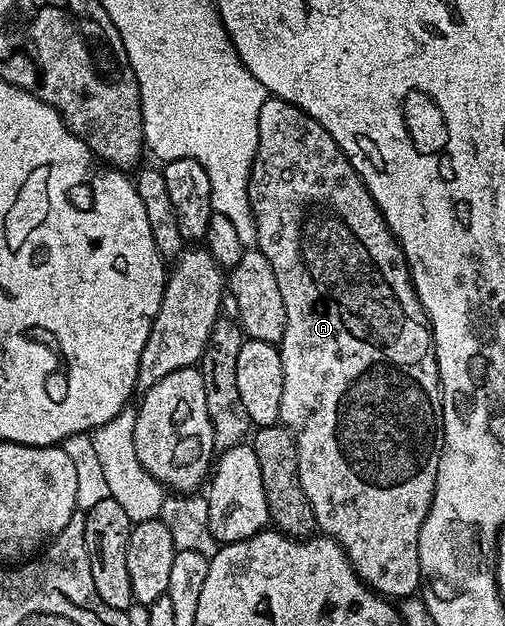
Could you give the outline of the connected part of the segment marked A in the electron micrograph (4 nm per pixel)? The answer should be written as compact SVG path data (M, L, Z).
M275 97L268 98L258 113L258 149L252 162L250 183L254 188L252 216L256 219L256 247L266 257L266 261L270 261L270 269L274 269L274 278L277 279L278 289L282 293L282 305L286 305L286 329L278 344L282 357L280 423L291 431L296 442L298 477L302 481L302 489L306 489L306 501L310 501L314 509L317 528L343 549L352 562L356 575L365 580L373 591L385 597L417 594L422 587L420 530L436 491L444 422L432 329L412 284L408 262L404 260L402 249L396 244L392 230L386 225L374 197L370 197L366 185L358 177L354 165L350 165L346 153L338 149L334 137L330 137L330 133L326 133L326 129L322 129L322 125L318 125L314 117Z

